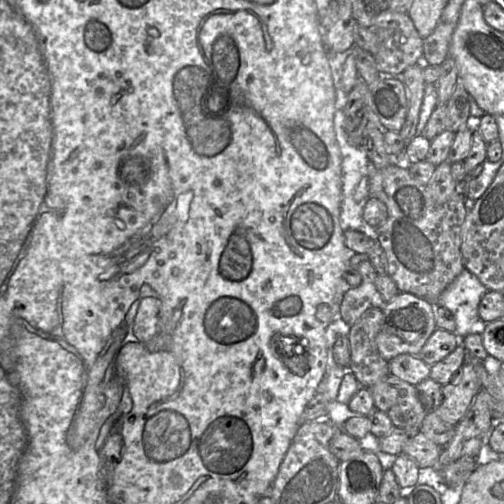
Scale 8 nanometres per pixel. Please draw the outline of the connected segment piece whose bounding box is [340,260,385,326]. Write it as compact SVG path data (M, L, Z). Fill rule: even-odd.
M363 261L357 267L361 274L361 283L350 287L344 294L340 316L350 326L370 308L383 309L385 301L375 286L377 272L370 261Z

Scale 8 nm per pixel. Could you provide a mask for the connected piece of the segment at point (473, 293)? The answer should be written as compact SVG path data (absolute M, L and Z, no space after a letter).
M464 269L432 303L451 311L456 322L454 333L459 338L470 333L481 335L485 322L479 318L478 307L487 291L473 273Z

